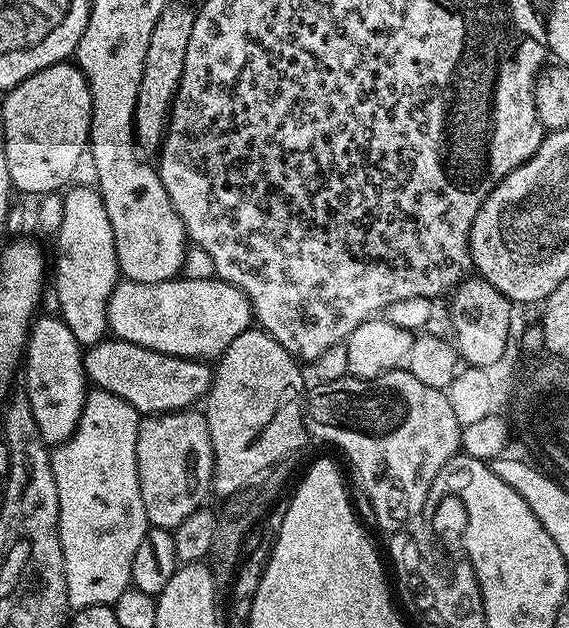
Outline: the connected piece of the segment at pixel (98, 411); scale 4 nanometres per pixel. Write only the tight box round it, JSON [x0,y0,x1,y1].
[51,388,148,610]

